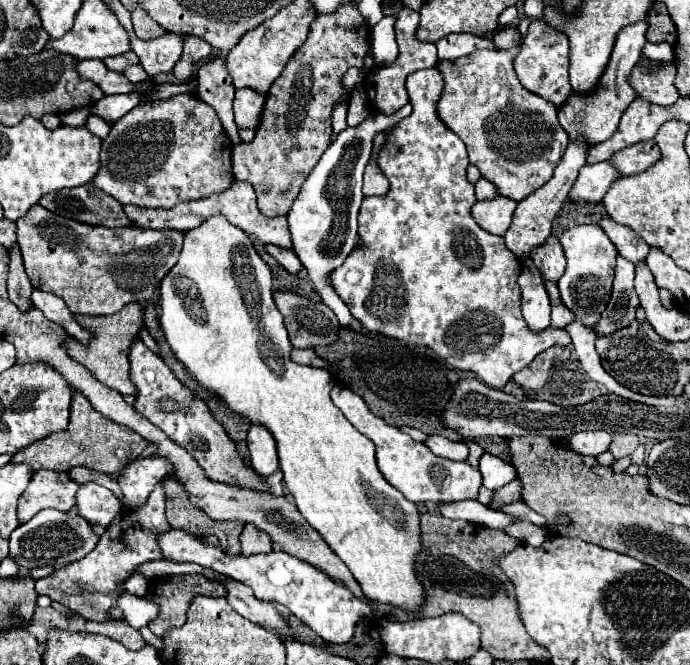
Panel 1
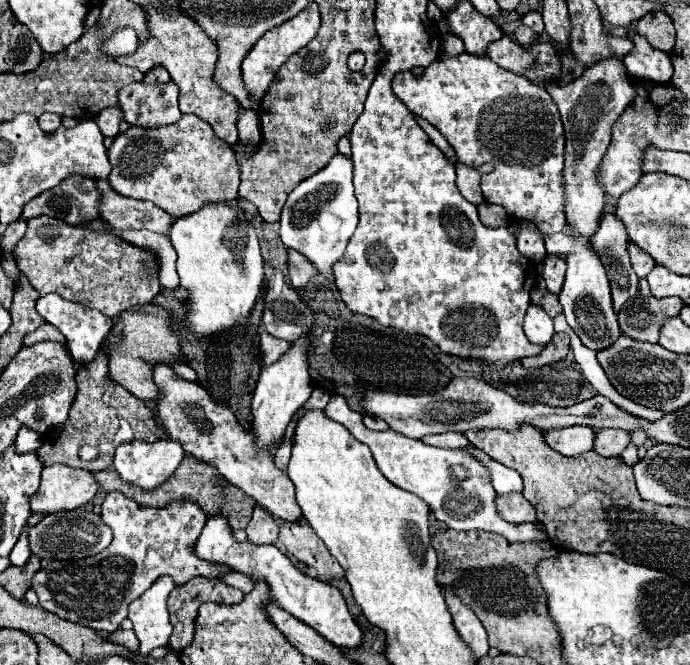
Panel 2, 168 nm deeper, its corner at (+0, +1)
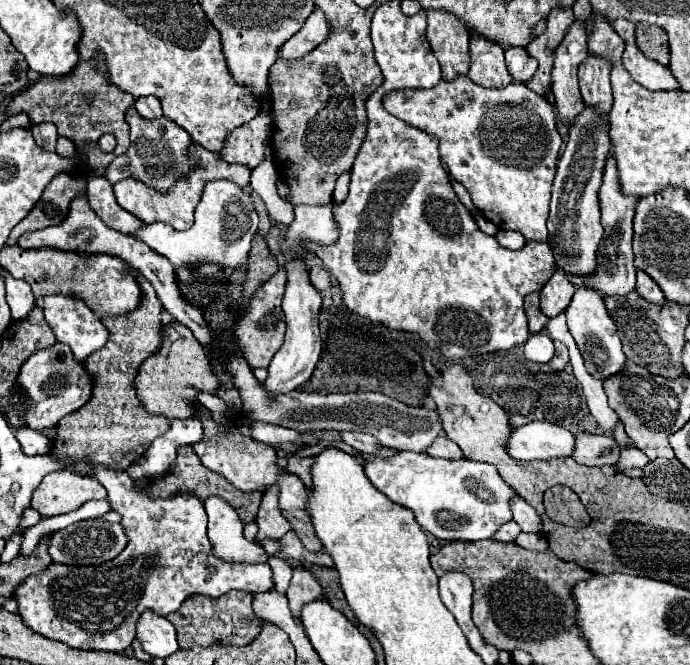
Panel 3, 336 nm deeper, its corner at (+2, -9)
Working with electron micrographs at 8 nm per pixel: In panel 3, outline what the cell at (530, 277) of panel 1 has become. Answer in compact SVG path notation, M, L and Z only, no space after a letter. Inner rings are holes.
M540 332L540 334L532 334L528 338L528 342L524 344L524 356L532 362L538 362L538 364L546 364L552 360L554 356L554 344L552 340Z

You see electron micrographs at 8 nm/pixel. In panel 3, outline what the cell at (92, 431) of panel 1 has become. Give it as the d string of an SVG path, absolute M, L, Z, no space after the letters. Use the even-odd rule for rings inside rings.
M132 268L132 274L136 274L136 280L140 282L140 292L144 294L144 300L140 298L140 306L136 310L132 310L132 314L120 314L116 318L102 318L102 324L108 330L108 342L104 344L104 348L90 354L84 362L88 372L96 378L92 398L80 410L64 416L56 426L57 437L53 441L52 454L76 460L76 466L72 466L70 470L76 472L76 474L82 474L82 476L86 476L90 472L92 464L102 464L106 468L126 470L134 460L138 460L148 450L148 446L152 444L154 438L158 438L160 434L164 434L170 428L170 420L166 416L148 414L142 408L142 402L138 400L138 394L136 394L136 388L134 388L134 378L140 370L140 364L148 356L156 354L162 346L162 310L164 308L162 308L162 302L156 296L156 290L152 288L152 284L134 268Z

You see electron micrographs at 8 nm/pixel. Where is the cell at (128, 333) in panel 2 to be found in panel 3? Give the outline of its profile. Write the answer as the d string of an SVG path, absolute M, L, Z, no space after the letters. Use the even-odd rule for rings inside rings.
M170 322L162 328L162 336L164 342L160 352L152 354L140 366L140 372L136 376L136 392L150 414L164 414L170 420L186 420L196 414L198 392L216 394L220 380L212 372L204 348L186 326L182 326L180 322Z

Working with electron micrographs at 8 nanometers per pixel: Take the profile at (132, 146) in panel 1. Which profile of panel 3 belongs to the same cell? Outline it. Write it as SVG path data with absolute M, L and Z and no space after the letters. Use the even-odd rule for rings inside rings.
M192 144L188 154L192 158L196 158L200 162L200 166L194 172L190 172L186 178L182 178L180 182L176 182L176 186L168 194L158 194L152 188L144 186L142 182L136 182L136 180L128 178L128 180L120 180L120 182L114 184L114 194L116 194L118 204L124 210L128 210L130 214L138 216L142 222L166 222L166 224L170 224L176 230L188 230L192 226L192 222L194 222L194 210L196 210L198 202L200 202L200 194L202 194L202 188L204 188L206 182L226 178L226 180L236 182L242 188L248 186L248 182L250 182L250 168L248 166L222 162L218 154L208 152L208 150L200 148L198 144Z

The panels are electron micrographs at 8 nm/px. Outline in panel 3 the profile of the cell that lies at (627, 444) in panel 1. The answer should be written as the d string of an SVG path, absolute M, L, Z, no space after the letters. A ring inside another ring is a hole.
M578 434L572 458L584 466L606 466L616 464L620 456L620 448L612 436L594 436L594 434Z

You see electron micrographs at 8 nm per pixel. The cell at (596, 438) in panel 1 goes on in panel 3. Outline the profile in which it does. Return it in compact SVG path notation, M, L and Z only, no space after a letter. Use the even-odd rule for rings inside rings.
M530 422L520 428L512 428L512 434L506 438L508 456L512 456L516 460L566 458L572 454L572 448L574 448L574 436L566 428L562 428L558 424L550 424L550 422Z

